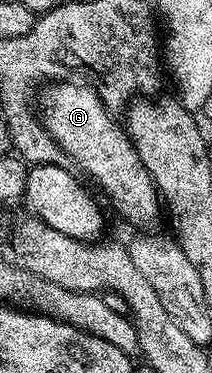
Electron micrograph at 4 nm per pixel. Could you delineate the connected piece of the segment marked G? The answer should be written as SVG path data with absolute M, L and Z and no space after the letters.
M81 82L54 83L44 88L37 103L40 122L60 145L63 156L71 155L103 187L115 209L128 222L135 223L138 229L149 228L146 226L156 222L158 214L164 211L158 186L148 169L144 169L144 161L140 161L125 126L110 116L111 108L102 104L97 90L89 82Z

